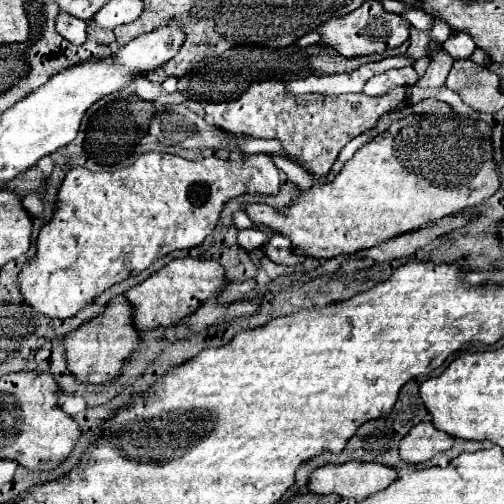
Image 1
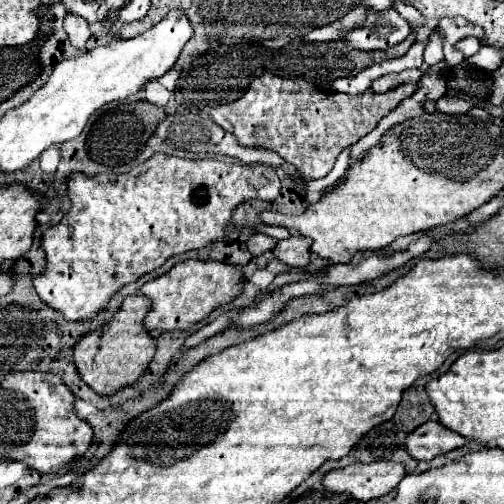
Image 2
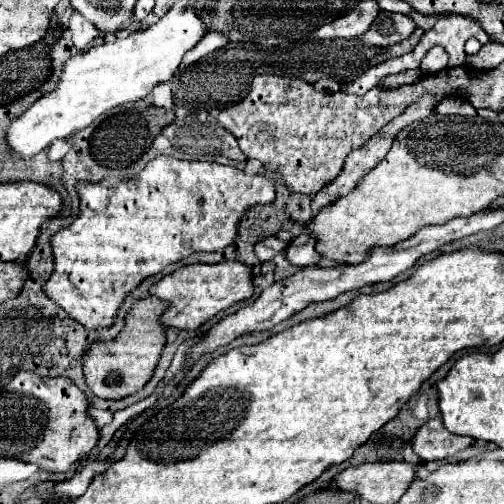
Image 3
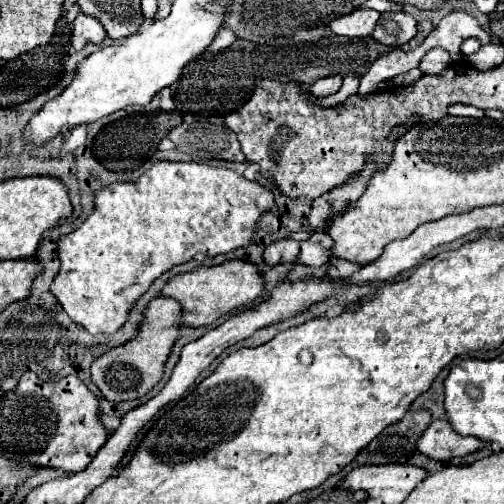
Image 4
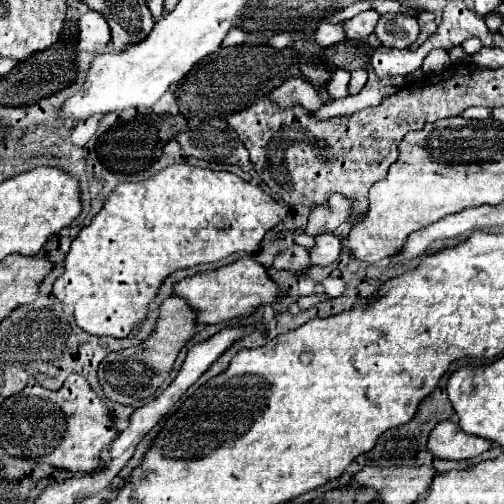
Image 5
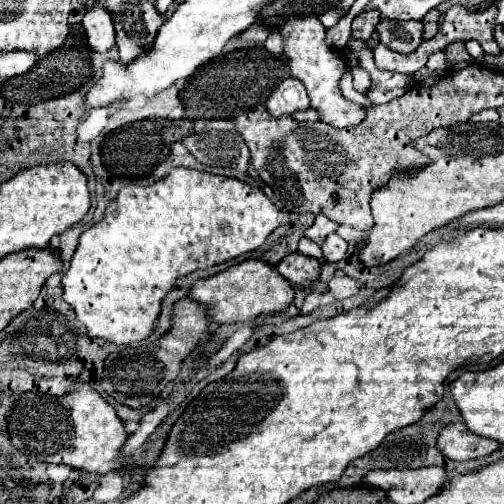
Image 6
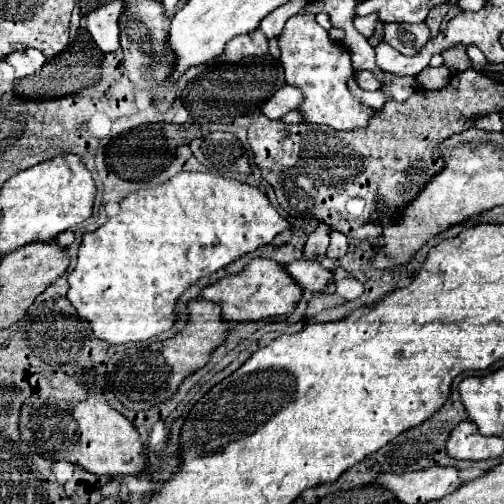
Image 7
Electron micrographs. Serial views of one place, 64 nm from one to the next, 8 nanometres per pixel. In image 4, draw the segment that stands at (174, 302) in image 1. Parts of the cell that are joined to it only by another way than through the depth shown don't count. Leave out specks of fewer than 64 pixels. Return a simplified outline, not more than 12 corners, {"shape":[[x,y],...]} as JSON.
{"shape":[[246,260],[176,274],[162,296],[180,322],[208,326],[264,294]]}

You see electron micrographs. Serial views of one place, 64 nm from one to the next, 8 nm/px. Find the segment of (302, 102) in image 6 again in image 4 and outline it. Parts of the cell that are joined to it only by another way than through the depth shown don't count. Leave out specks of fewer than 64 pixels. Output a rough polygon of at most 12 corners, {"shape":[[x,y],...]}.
{"shape":[[346,76],[336,102],[358,92],[358,76]]}

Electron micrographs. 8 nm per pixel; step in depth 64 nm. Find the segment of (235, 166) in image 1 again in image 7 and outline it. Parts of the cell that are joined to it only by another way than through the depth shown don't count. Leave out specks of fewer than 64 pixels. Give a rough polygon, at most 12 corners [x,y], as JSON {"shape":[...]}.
{"shape":[[178,172],[80,242],[68,300],[144,342],[176,298],[290,222],[264,192]]}

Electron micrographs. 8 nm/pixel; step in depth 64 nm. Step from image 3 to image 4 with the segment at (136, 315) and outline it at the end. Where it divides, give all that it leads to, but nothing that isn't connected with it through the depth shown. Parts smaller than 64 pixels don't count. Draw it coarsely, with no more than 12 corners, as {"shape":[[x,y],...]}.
{"shape":[[152,298],[132,340],[92,362],[106,400],[140,398],[162,378],[180,304]]}

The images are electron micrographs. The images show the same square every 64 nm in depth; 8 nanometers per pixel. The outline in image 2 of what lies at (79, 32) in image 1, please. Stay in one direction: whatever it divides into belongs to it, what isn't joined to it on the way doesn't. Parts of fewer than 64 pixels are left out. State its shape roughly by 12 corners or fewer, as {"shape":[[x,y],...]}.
{"shape":[[76,14],[64,16],[72,46],[84,48],[92,36],[86,20]]}

